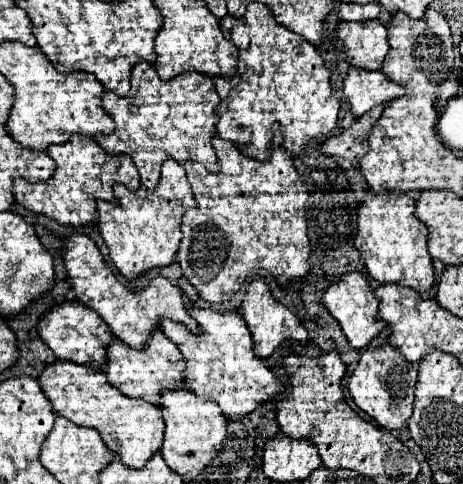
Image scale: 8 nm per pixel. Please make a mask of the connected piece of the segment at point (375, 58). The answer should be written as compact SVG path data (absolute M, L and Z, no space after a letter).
M340 22L336 28L336 36L350 66L364 70L382 68L382 60L390 50L386 28L382 22Z

